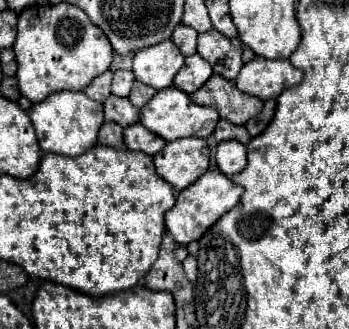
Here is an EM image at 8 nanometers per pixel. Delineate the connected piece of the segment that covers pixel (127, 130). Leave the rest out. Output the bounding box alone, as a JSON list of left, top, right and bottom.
[124,123,166,155]

